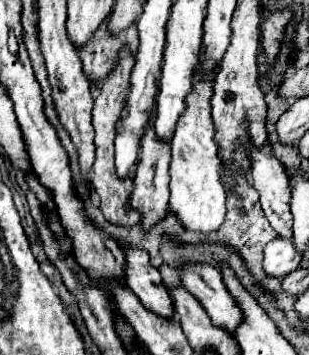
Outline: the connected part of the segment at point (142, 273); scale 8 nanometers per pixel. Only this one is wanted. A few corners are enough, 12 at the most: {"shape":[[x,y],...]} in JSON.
{"shape":[[122,247],[124,283],[144,307],[172,317],[174,305],[148,251]]}

